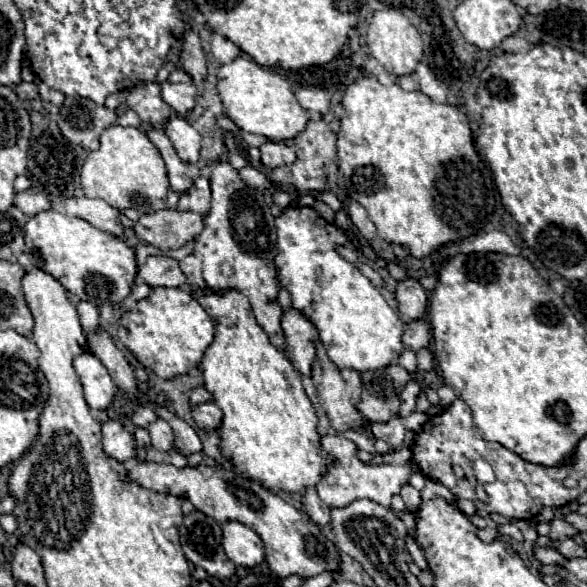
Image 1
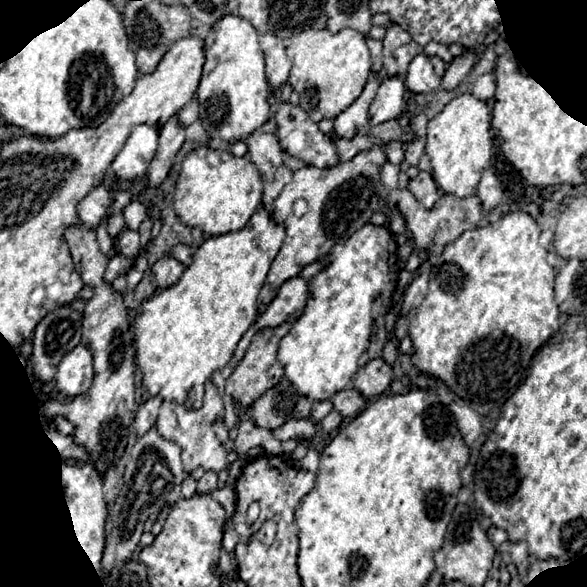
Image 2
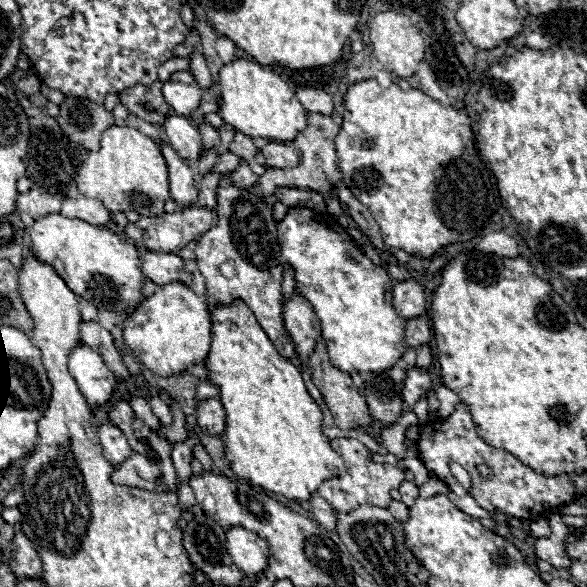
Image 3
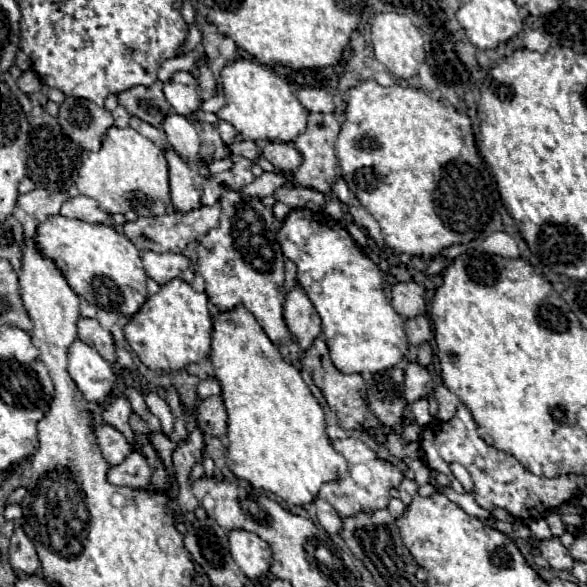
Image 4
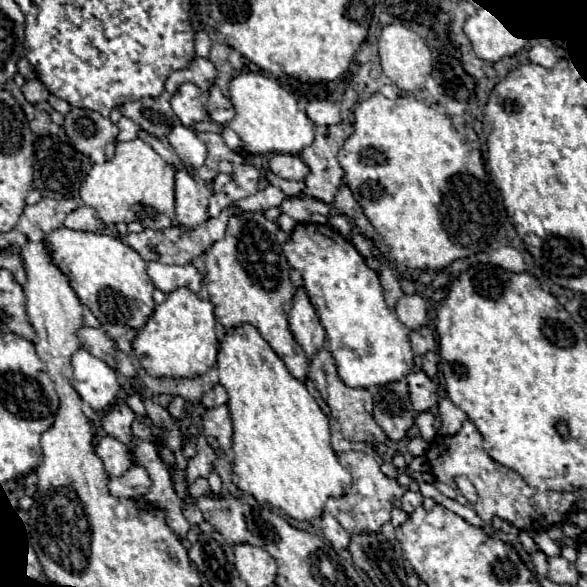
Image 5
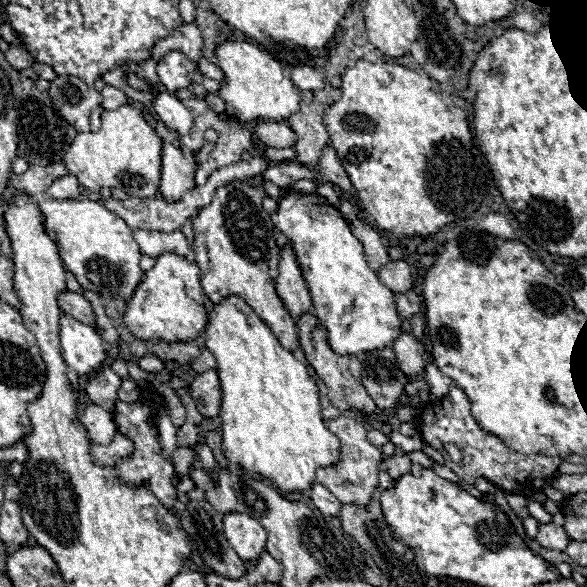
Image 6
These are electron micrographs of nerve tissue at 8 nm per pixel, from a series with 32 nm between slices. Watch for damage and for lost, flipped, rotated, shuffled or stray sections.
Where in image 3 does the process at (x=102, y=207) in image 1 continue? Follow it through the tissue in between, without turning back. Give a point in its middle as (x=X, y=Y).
(x=89, y=210)

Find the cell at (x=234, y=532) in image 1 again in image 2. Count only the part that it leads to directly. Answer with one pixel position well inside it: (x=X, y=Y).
(x=73, y=377)

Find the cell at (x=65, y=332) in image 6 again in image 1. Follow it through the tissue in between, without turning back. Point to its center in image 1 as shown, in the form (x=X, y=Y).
(x=99, y=388)

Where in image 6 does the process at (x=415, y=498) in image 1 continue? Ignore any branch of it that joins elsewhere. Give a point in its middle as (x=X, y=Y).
(x=397, y=466)

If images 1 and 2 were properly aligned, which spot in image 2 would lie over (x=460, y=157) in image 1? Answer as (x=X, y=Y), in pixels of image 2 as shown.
(x=520, y=344)

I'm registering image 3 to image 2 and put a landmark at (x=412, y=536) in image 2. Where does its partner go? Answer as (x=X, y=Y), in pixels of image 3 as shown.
(x=565, y=351)

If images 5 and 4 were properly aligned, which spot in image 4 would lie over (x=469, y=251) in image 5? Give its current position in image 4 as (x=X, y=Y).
(x=464, y=238)

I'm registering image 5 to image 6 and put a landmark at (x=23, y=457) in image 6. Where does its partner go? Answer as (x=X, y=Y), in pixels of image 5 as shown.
(x=36, y=489)

